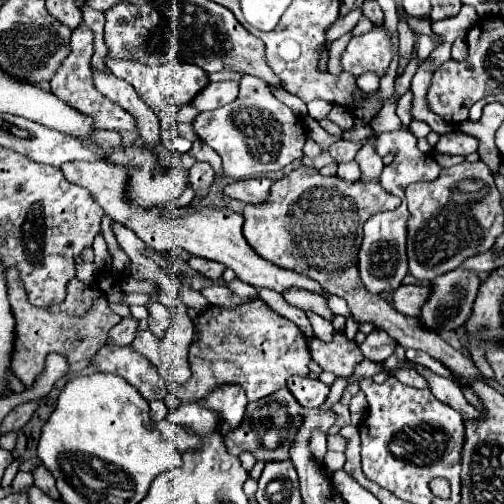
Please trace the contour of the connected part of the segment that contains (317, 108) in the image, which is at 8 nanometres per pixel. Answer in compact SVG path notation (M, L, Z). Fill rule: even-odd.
M312 100L312 102L308 102L308 114L310 114L314 120L326 118L330 110L332 110L332 104L330 104L330 102L324 102L324 100Z

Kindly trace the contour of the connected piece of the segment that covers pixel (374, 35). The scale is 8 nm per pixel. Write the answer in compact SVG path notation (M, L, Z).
M380 24L366 34L354 36L342 54L340 64L344 72L350 72L354 76L376 72L382 78L386 76L392 58L394 52L390 42L390 32L384 28L384 24Z

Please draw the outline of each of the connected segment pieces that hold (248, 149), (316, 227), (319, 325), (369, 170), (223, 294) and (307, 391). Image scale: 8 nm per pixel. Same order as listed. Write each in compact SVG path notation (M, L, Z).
M242 76L238 98L222 108L198 114L192 126L200 140L222 158L224 174L232 180L276 172L304 156L302 146L306 134L302 120L286 104L272 96L268 84L256 76Z
M300 166L274 182L270 198L264 204L248 204L244 208L244 238L264 260L280 268L296 270L298 274L320 282L328 294L344 298L358 322L374 322L402 348L422 350L434 360L446 364L446 368L454 374L456 384L466 394L466 400L482 410L482 402L478 394L474 394L472 384L476 380L484 382L486 378L474 366L470 356L452 348L436 330L426 330L420 322L416 322L416 318L398 314L382 296L368 294L358 278L358 250L362 244L362 226L366 218L398 206L400 200L384 192L380 188L380 180L348 182L338 176L326 178L316 168Z
M306 312L306 316L308 316L308 318L310 318L310 322L312 322L314 334L316 334L318 338L322 338L324 342L330 342L330 338L334 336L334 326L332 326L332 322L328 322L328 320L320 318L320 316L318 316L318 314L314 314L314 312Z
M368 140L368 144L356 154L356 162L360 164L360 170L362 170L362 178L378 178L382 174L382 158L376 154L374 146L372 146L374 140Z
M208 286L202 290L202 296L210 302L210 304L218 304L218 306L238 306L240 302L248 302L250 298L238 298L238 296L232 296L232 292L224 286Z
M310 376L290 378L288 390L294 394L294 398L298 400L300 406L310 406L310 408L320 408L330 394L330 386L326 386L318 378L310 378Z

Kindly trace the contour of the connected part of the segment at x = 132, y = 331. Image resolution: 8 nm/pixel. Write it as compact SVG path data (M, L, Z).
M124 318L118 326L114 326L110 332L108 332L108 340L114 344L114 346L128 346L132 344L134 336L136 336L136 328L138 328L138 320L134 318Z

